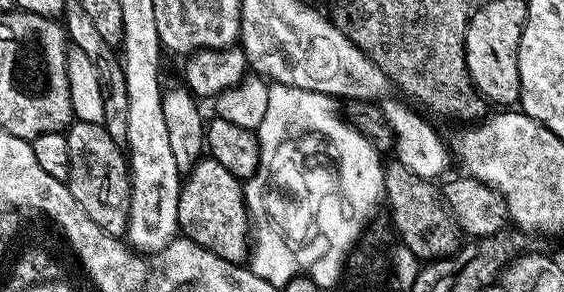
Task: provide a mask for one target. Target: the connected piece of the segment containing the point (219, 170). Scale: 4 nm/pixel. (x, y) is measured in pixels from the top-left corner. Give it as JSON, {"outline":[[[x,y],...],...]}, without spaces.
{"outline":[[[199,157],[182,180],[178,229],[185,237],[205,250],[211,250],[216,256],[229,262],[245,263],[252,249],[252,223],[240,179],[232,176],[232,172],[228,172],[228,168],[214,158]]]}

